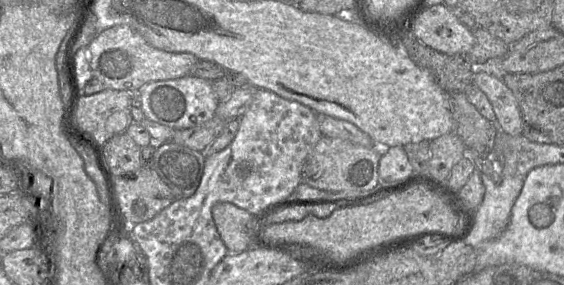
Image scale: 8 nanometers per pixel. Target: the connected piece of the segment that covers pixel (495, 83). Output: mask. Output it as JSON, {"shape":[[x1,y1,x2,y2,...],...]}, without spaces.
{"shape":[[476,69,473,84,490,101,499,123,499,129,511,136,522,135,523,122,518,102,512,91,502,81,501,76,493,76]]}

